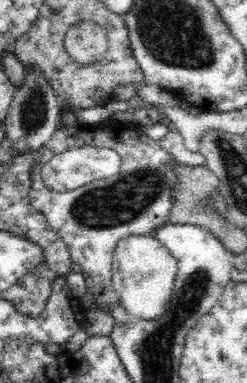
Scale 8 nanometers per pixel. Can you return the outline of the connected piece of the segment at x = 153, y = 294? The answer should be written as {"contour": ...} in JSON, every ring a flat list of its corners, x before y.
{"contour":[[153,234,129,236,118,242,112,258,112,281,130,319,157,320,170,310,178,262]]}

